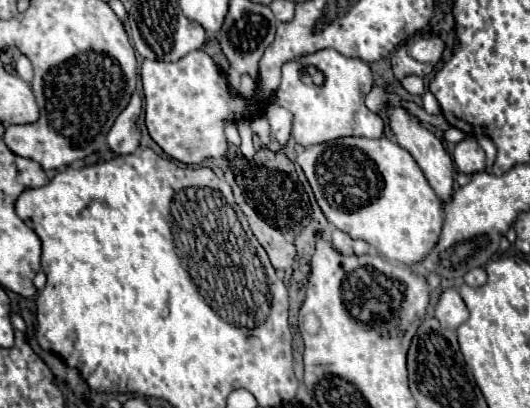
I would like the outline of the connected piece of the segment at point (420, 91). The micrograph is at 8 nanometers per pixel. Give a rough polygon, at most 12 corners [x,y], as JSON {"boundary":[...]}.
{"boundary":[[409,75],[401,81],[413,96],[425,93],[423,79]]}

